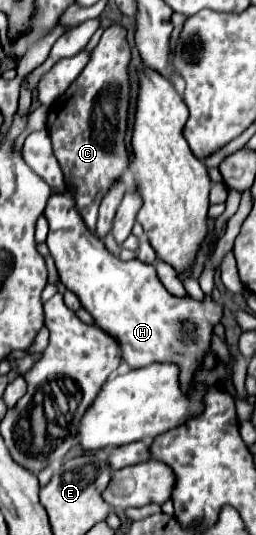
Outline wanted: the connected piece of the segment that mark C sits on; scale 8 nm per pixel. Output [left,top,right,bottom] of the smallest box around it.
[47,23,131,233]

